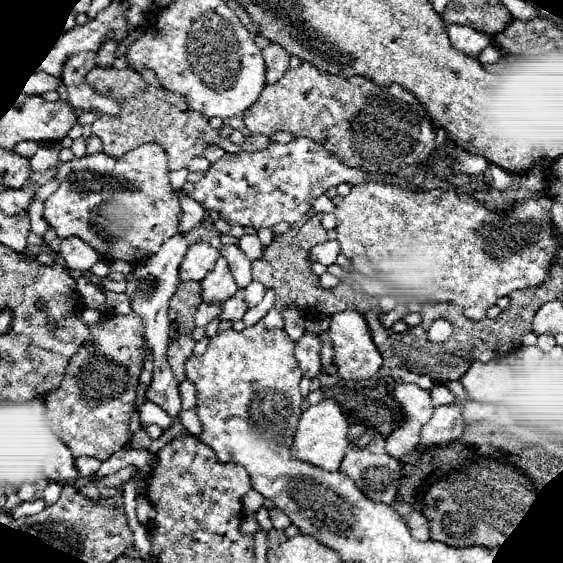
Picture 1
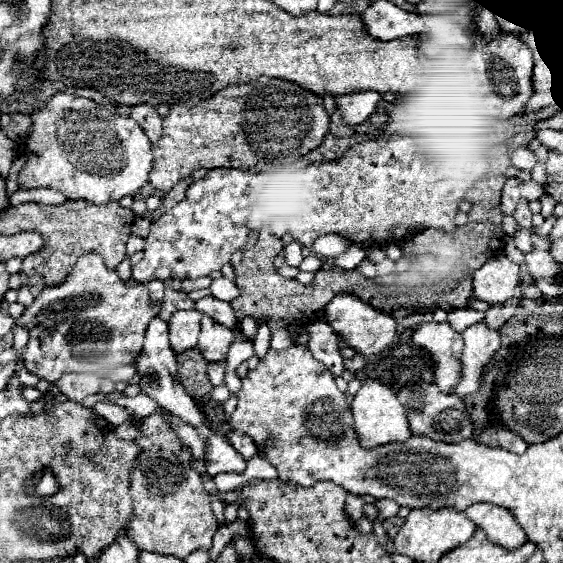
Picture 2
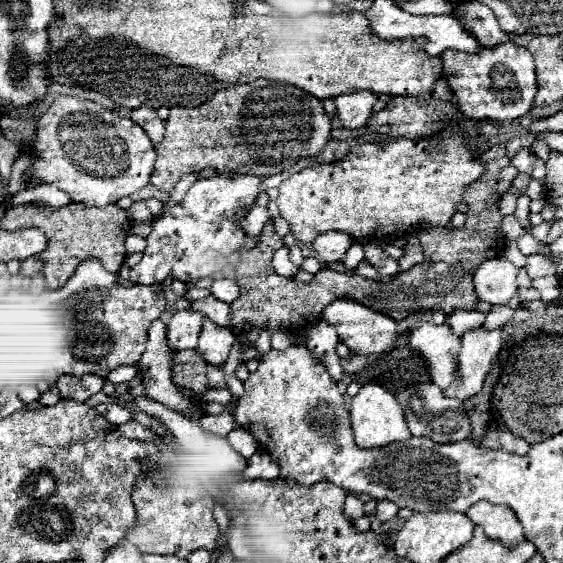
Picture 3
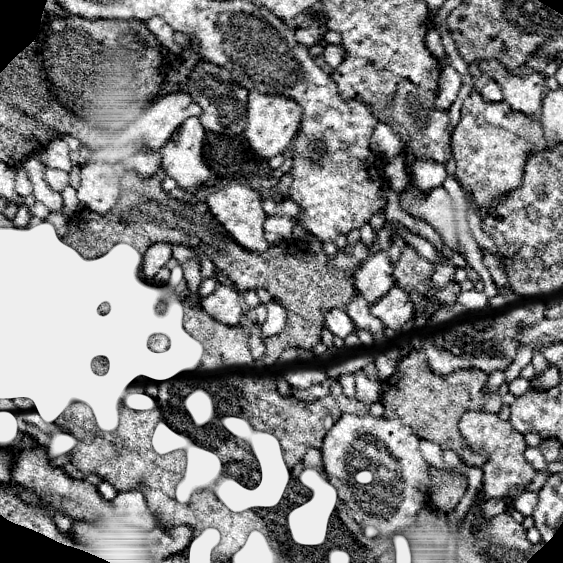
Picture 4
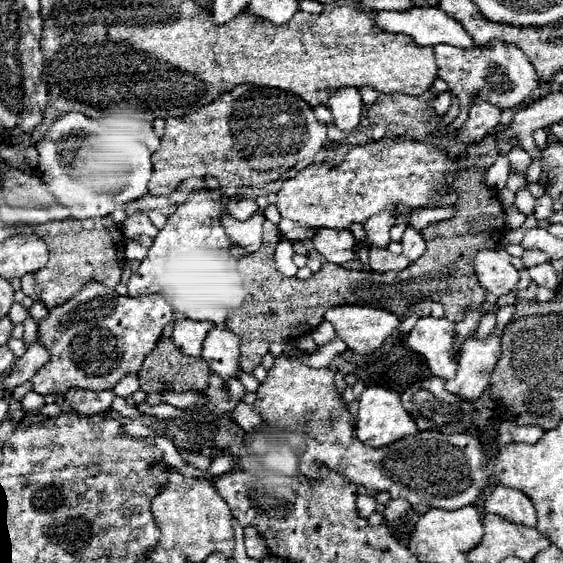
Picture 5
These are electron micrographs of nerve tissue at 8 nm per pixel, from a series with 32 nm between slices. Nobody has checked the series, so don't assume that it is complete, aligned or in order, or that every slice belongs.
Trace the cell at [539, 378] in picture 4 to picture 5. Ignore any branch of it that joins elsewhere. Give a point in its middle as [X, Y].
[2, 332]

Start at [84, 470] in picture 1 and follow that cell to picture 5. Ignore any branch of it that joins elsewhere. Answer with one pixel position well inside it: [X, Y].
[217, 562]

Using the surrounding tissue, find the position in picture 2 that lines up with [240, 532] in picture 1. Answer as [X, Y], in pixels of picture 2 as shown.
[360, 538]

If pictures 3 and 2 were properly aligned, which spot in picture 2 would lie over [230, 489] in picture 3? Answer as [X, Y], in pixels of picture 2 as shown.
[230, 489]

